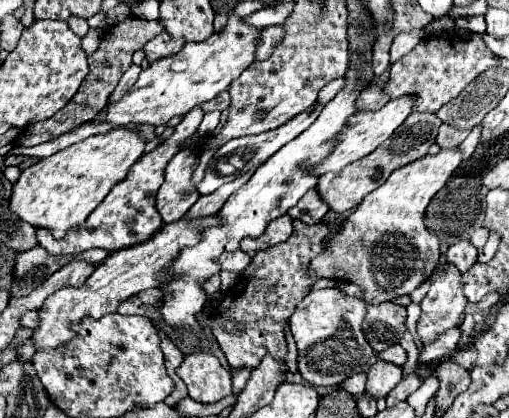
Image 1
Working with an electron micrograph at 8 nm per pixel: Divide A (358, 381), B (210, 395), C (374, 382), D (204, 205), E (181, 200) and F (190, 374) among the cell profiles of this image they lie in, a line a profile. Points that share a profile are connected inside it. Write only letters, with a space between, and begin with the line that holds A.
A
B F
C
D
E

